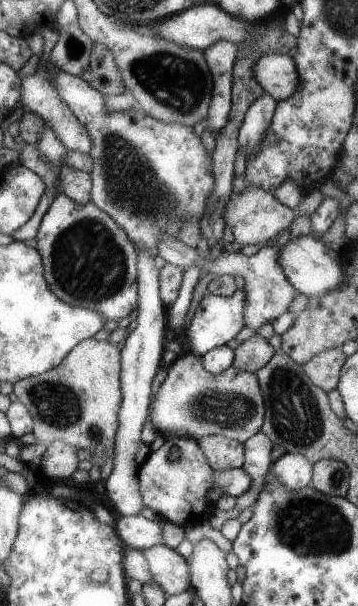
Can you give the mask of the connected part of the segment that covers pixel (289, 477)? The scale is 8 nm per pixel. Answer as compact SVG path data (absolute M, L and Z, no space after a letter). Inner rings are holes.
M284 453L273 461L272 474L288 488L300 490L310 486L313 474L313 464L301 454Z

